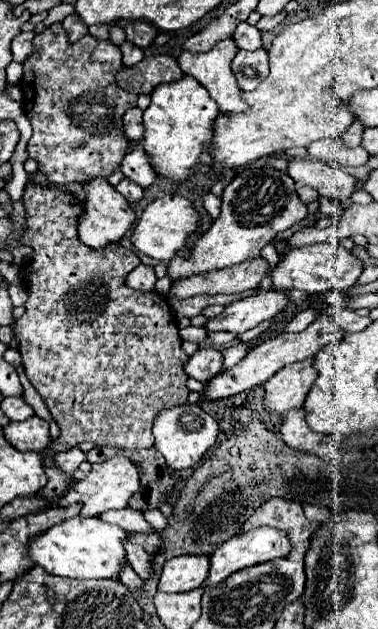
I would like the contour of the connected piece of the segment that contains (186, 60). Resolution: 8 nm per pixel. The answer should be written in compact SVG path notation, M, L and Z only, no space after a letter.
M226 37L226 39L218 41L210 51L204 51L204 53L182 51L182 55L178 57L180 69L182 69L186 75L196 77L196 79L208 89L208 93L212 95L212 99L218 103L220 111L234 111L234 113L236 113L236 111L244 111L244 109L246 109L246 103L242 103L242 99L240 99L240 93L242 93L242 91L238 89L236 77L234 77L234 73L232 73L232 69L230 69L230 63L232 63L236 51L238 51L238 47L236 47L234 39L232 39L232 37Z

